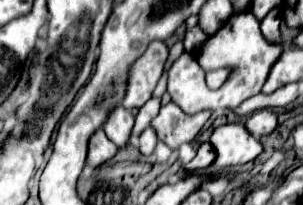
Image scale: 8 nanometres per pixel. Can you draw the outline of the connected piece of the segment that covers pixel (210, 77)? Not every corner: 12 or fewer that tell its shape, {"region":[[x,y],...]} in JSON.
{"region":[[228,68],[206,74],[207,86],[218,90],[230,74]]}

